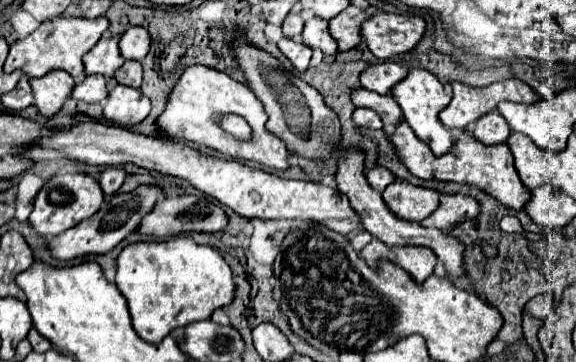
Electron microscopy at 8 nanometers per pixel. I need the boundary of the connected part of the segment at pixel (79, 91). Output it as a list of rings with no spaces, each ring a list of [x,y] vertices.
[[[84,77],[82,83],[74,85],[72,95],[74,99],[80,99],[84,103],[100,103],[102,99],[106,99],[106,79],[104,77]]]

